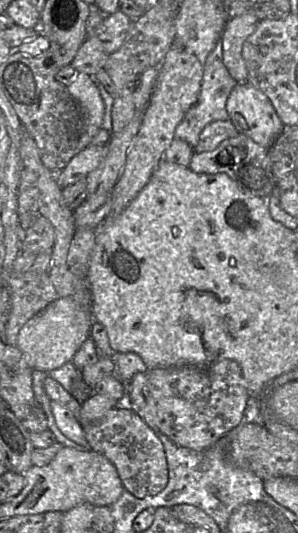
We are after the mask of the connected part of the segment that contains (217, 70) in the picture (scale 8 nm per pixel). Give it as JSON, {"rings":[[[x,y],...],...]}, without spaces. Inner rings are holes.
{"rings":[[[220,39],[206,59],[198,98],[187,111],[181,123],[177,126],[174,138],[184,140],[192,147],[195,147],[198,143],[200,133],[207,124],[216,120],[229,120],[229,115],[226,110],[226,101],[237,83],[238,82],[230,75],[223,64],[223,48],[222,40]]]}

